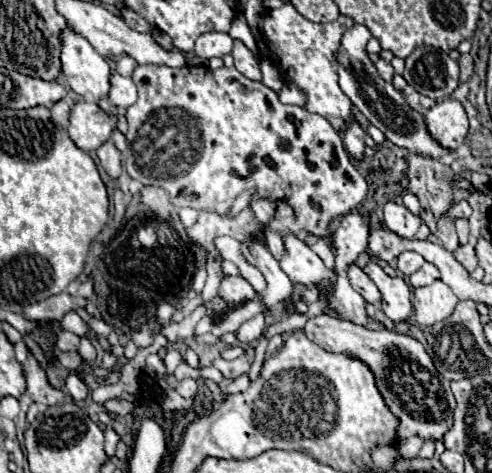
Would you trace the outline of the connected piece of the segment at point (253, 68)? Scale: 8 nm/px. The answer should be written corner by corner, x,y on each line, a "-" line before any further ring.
234,40
234,48
232,48
232,56
234,56
234,66
250,80
261,81
260,64
254,58
254,54
250,52
250,48
244,46
244,42

